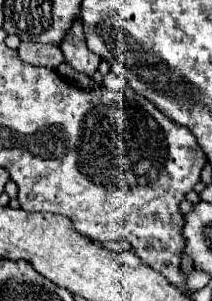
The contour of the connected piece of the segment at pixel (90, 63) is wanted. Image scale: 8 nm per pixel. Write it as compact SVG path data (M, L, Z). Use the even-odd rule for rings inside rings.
M76 18L76 22L70 26L68 36L60 42L60 50L64 52L66 62L76 72L82 72L82 74L92 76L98 70L98 64L100 64L102 58L98 54L94 54L92 50L88 50L86 38L84 38L84 32L82 32L82 20L80 18Z

